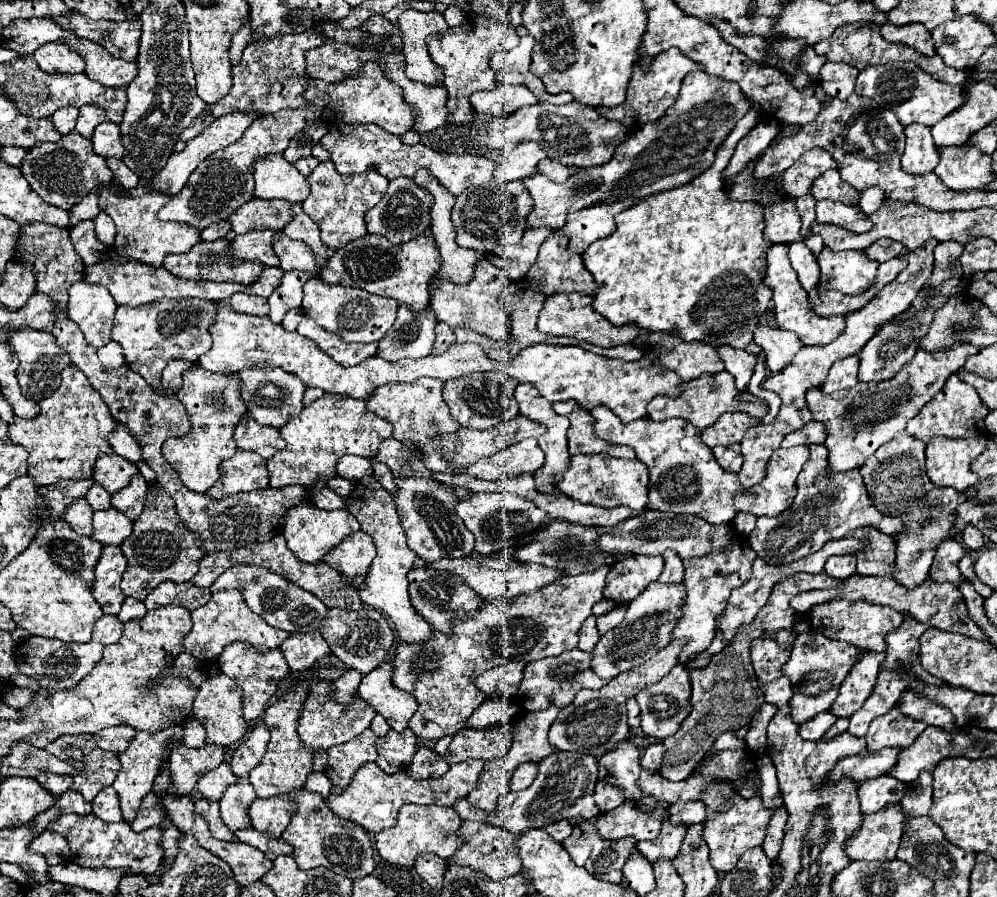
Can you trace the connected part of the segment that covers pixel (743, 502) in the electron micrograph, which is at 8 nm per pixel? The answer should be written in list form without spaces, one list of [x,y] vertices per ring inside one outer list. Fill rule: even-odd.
[[[798,445],[798,447],[790,447],[790,449],[776,449],[768,461],[766,467],[766,477],[762,479],[762,483],[740,491],[734,497],[734,507],[736,511],[744,511],[744,513],[752,513],[756,517],[766,515],[766,517],[776,517],[780,515],[784,509],[790,507],[794,495],[796,495],[796,477],[802,471],[804,463],[808,461],[808,447],[806,445]]]

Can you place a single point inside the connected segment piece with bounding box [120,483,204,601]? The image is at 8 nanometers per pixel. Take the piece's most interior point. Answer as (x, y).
(159, 548)

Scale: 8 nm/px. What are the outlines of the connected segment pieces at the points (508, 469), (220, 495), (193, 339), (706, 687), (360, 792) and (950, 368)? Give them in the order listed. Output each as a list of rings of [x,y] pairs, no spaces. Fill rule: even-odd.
[[[524,439],[516,445],[510,445],[492,457],[480,459],[462,471],[464,475],[486,479],[486,481],[498,481],[502,477],[518,477],[524,473],[534,473],[544,463],[544,453],[538,447],[536,439]]]
[[[236,451],[234,457],[226,459],[226,463],[228,465],[220,469],[222,477],[218,479],[218,483],[206,491],[206,495],[210,495],[212,499],[224,499],[228,495],[268,487],[266,459],[262,459],[258,453]]]
[[[180,299],[180,301],[158,301],[142,307],[118,307],[114,315],[112,341],[120,343],[128,367],[148,379],[150,387],[158,391],[158,379],[170,361],[170,357],[198,361],[202,353],[212,347],[210,325],[218,313],[218,303],[210,299]]]
[[[796,573],[772,587],[772,593],[766,601],[766,605],[758,611],[756,619],[748,625],[742,625],[734,639],[716,655],[710,657],[710,663],[702,669],[688,669],[690,681],[692,681],[692,713],[682,721],[682,727],[678,733],[662,739],[664,745],[664,759],[660,767],[660,775],[668,781],[682,781],[688,775],[692,775],[698,761],[704,757],[704,753],[712,747],[714,739],[722,731],[740,729],[750,723],[752,715],[762,707],[764,693],[760,689],[758,677],[754,675],[752,663],[750,663],[750,641],[766,635],[774,635],[774,631],[790,629],[794,625],[794,609],[790,607],[790,599],[808,589],[826,589],[836,587],[838,581],[828,577],[826,573],[818,575],[802,575]]]
[[[466,759],[464,763],[452,765],[438,779],[422,779],[422,781],[416,781],[416,779],[410,779],[404,771],[402,773],[388,775],[376,763],[364,763],[356,771],[356,775],[352,777],[350,785],[342,793],[336,793],[334,787],[330,789],[330,795],[326,797],[326,805],[328,805],[328,809],[334,815],[358,823],[368,833],[378,833],[378,831],[384,831],[384,829],[390,829],[390,827],[396,825],[398,809],[404,803],[452,807],[458,797],[466,797],[468,791],[476,787],[480,771],[482,771],[482,759]]]
[[[954,343],[954,347],[946,351],[918,351],[914,359],[888,381],[858,383],[858,387],[838,391],[834,395],[824,395],[820,387],[808,389],[808,409],[813,419],[822,421],[826,427],[824,447],[828,449],[828,471],[842,473],[862,467],[878,447],[892,441],[906,429],[906,423],[918,415],[922,405],[930,401],[944,387],[946,379],[956,373],[976,351],[978,347],[968,343]]]

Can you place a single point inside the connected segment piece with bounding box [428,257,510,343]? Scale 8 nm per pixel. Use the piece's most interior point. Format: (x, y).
(475, 304)

